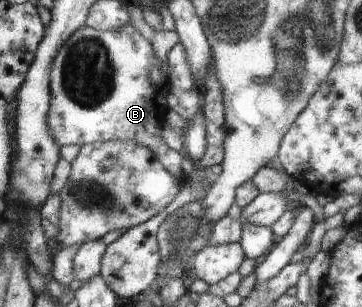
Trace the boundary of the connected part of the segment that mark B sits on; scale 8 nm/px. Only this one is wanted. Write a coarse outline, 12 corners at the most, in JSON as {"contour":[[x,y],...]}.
{"contour":[[132,23],[59,48],[59,146],[134,141],[182,183],[162,140],[173,89]]}

